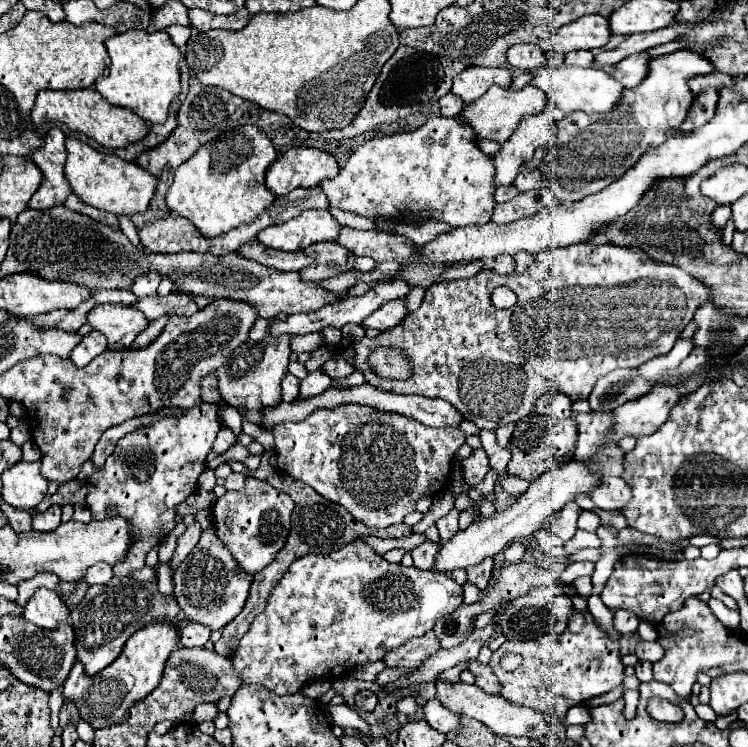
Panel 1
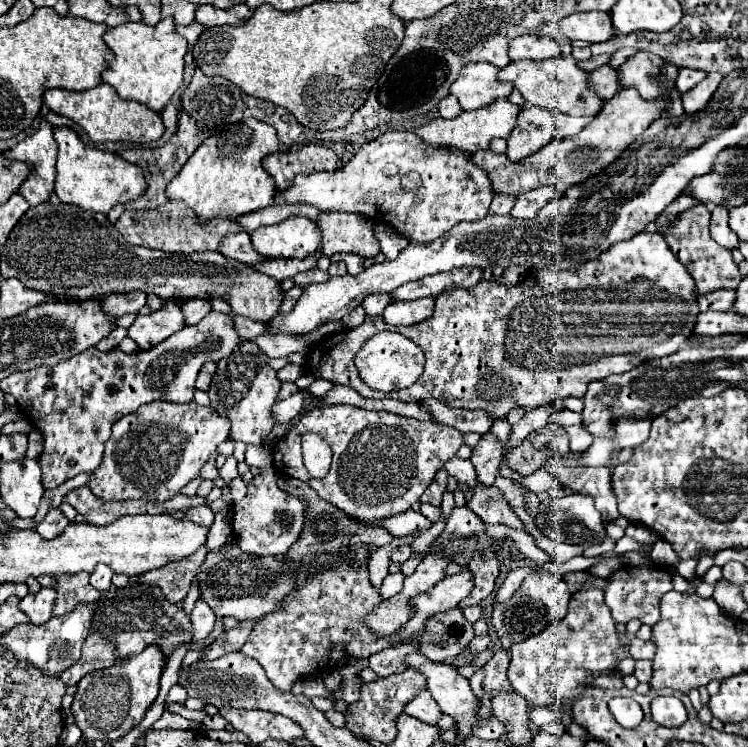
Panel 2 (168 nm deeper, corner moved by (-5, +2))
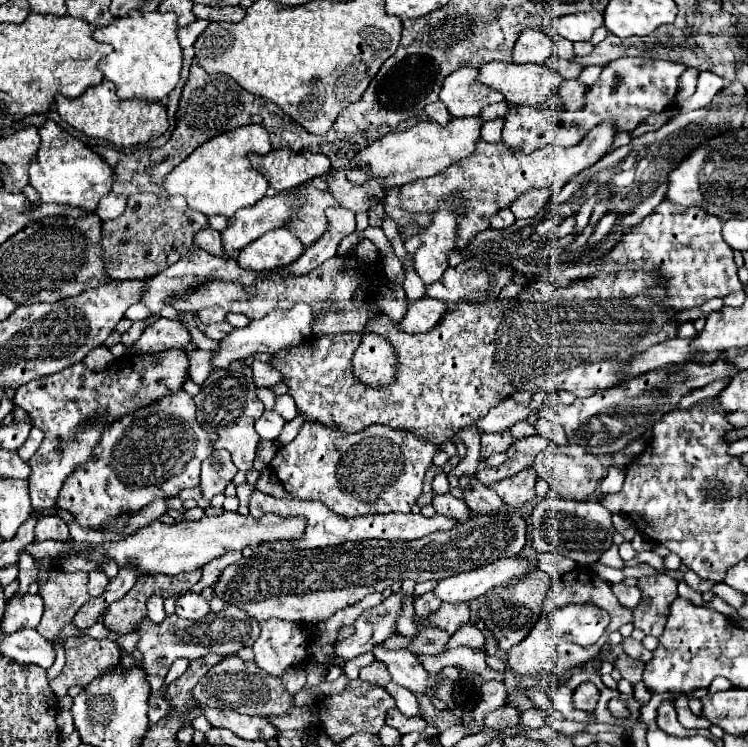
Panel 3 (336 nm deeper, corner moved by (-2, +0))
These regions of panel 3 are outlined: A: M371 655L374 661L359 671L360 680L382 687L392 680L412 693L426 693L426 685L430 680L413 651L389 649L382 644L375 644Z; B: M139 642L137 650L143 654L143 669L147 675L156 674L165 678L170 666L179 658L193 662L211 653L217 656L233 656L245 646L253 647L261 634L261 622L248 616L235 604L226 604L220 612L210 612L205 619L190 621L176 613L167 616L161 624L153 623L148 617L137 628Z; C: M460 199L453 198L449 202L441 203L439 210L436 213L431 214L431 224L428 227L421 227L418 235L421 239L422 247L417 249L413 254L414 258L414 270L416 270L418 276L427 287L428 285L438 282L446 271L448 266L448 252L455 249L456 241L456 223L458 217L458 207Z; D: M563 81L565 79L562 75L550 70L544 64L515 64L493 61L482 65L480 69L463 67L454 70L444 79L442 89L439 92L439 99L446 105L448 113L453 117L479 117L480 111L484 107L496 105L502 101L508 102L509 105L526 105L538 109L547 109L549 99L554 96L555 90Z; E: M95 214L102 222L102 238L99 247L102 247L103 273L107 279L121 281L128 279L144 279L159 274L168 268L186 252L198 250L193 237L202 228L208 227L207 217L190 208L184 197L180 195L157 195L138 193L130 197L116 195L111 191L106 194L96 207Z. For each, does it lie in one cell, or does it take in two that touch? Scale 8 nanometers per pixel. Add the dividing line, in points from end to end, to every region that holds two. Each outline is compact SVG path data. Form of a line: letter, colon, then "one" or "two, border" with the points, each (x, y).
A: two, border (374, 661), (381, 662), (392, 679)
B: one
C: one
D: two, border (479, 69), (476, 79), (480, 83), (484, 83), (497, 90), (505, 100)
E: two, border (127, 197), (123, 212), (113, 219), (103, 221)

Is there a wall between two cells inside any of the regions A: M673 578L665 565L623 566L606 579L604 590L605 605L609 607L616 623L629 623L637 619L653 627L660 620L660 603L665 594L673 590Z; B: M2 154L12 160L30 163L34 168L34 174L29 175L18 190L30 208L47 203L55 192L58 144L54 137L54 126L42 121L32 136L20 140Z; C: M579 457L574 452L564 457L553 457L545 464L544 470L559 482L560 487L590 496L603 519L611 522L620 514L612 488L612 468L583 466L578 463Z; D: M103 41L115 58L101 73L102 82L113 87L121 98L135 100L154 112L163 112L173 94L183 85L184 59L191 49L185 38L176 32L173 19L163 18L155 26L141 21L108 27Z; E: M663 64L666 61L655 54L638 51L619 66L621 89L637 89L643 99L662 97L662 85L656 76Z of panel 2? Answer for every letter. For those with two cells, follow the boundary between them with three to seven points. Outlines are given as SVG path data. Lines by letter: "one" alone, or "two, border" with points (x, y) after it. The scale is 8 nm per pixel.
A: one
B: one
C: one
D: one
E: one

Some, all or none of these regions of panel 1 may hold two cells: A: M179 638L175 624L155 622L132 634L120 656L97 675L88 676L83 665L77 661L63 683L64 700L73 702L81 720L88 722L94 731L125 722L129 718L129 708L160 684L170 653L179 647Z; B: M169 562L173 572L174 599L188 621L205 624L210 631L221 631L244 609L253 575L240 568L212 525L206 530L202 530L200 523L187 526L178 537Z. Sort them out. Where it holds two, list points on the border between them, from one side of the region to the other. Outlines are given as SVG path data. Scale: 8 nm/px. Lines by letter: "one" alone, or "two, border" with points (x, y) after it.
A: one
B: two, border (202, 530), (195, 545), (173, 573)

